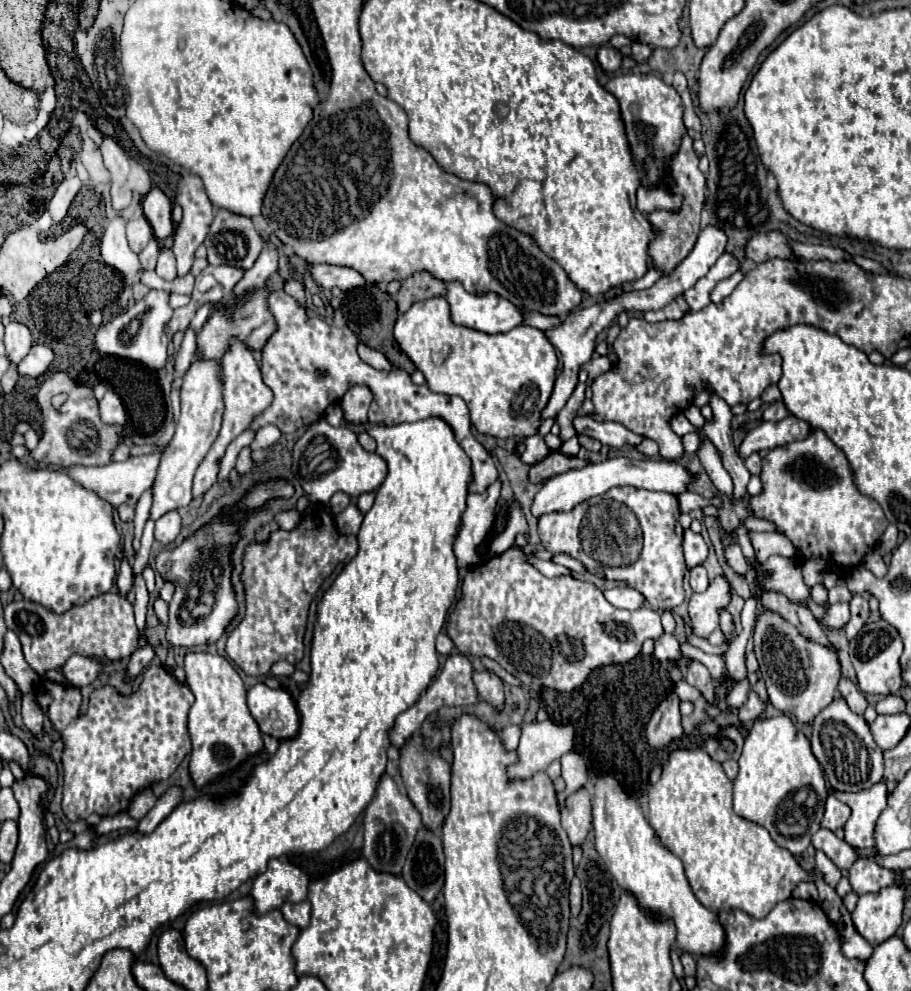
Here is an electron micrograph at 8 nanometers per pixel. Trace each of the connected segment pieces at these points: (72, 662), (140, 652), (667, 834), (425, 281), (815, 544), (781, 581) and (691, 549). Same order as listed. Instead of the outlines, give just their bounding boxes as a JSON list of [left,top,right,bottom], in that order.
[[62,654,104,688],[128,642,154,678],[648,748,812,918],[396,272,446,312],[748,428,888,572],[764,556,808,602],[684,530,708,568]]

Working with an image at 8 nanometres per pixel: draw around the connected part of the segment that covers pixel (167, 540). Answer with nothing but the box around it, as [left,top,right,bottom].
[154,512,180,544]

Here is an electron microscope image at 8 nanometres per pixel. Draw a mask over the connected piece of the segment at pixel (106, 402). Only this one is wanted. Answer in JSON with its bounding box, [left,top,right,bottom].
[100,390,126,424]

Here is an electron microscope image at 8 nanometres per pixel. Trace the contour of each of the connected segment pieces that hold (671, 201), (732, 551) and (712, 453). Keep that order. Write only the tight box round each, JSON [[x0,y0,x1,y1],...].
[[638,184,684,214],[724,544,748,574],[698,434,734,502]]

